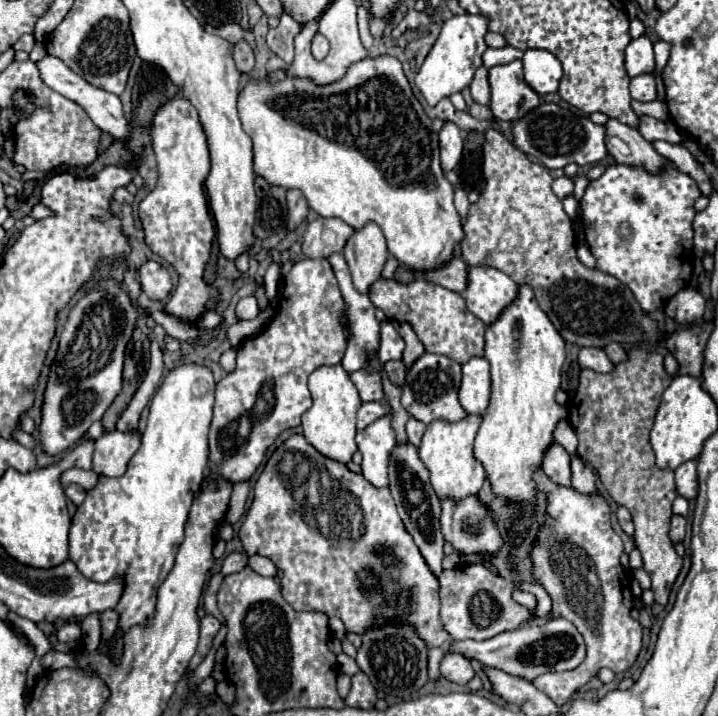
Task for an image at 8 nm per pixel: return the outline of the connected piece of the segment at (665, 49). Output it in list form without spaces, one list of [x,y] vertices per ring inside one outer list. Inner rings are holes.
[[[657,40],[655,42],[655,60],[657,60],[657,68],[655,68],[655,74],[661,74],[663,66],[667,64],[667,56],[669,56],[669,50],[671,50],[671,44],[665,42],[665,40]]]

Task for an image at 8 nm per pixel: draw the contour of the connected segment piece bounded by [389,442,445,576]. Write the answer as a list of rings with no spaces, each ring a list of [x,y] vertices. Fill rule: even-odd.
[[[409,442],[405,446],[395,446],[393,454],[391,454],[391,468],[389,468],[389,490],[391,496],[397,504],[397,512],[405,524],[405,530],[411,534],[411,538],[415,540],[421,556],[425,558],[429,570],[439,576],[441,568],[441,560],[443,560],[443,532],[441,532],[441,500],[437,498],[431,480],[429,480],[429,472],[423,466],[423,462],[417,456],[417,448],[411,446]]]

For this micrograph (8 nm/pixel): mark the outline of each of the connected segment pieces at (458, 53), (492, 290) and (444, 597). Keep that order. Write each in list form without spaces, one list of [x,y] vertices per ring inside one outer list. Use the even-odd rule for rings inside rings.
[[[461,14],[445,20],[441,34],[425,58],[421,72],[415,76],[417,88],[423,92],[425,100],[435,106],[441,98],[451,96],[453,92],[461,92],[461,88],[469,86],[477,68],[483,66],[483,52],[487,50],[485,34],[489,32],[489,20],[481,14]]]
[[[471,268],[471,284],[465,292],[467,308],[485,324],[493,324],[517,298],[519,286],[495,268]]]
[[[473,564],[473,566],[459,566],[453,570],[443,570],[439,576],[439,598],[441,598],[441,622],[445,632],[453,638],[453,640],[487,640],[493,638],[495,634],[501,634],[505,630],[515,630],[517,626],[521,626],[527,618],[529,618],[529,610],[521,604],[517,604],[511,594],[513,594],[513,580],[505,580],[499,574],[493,574],[491,570],[487,570],[481,564]]]

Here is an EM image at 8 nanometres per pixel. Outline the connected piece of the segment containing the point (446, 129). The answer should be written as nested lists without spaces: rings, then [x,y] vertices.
[[[445,122],[445,126],[441,128],[439,144],[441,144],[441,168],[449,172],[457,166],[463,152],[463,138],[453,122]]]

